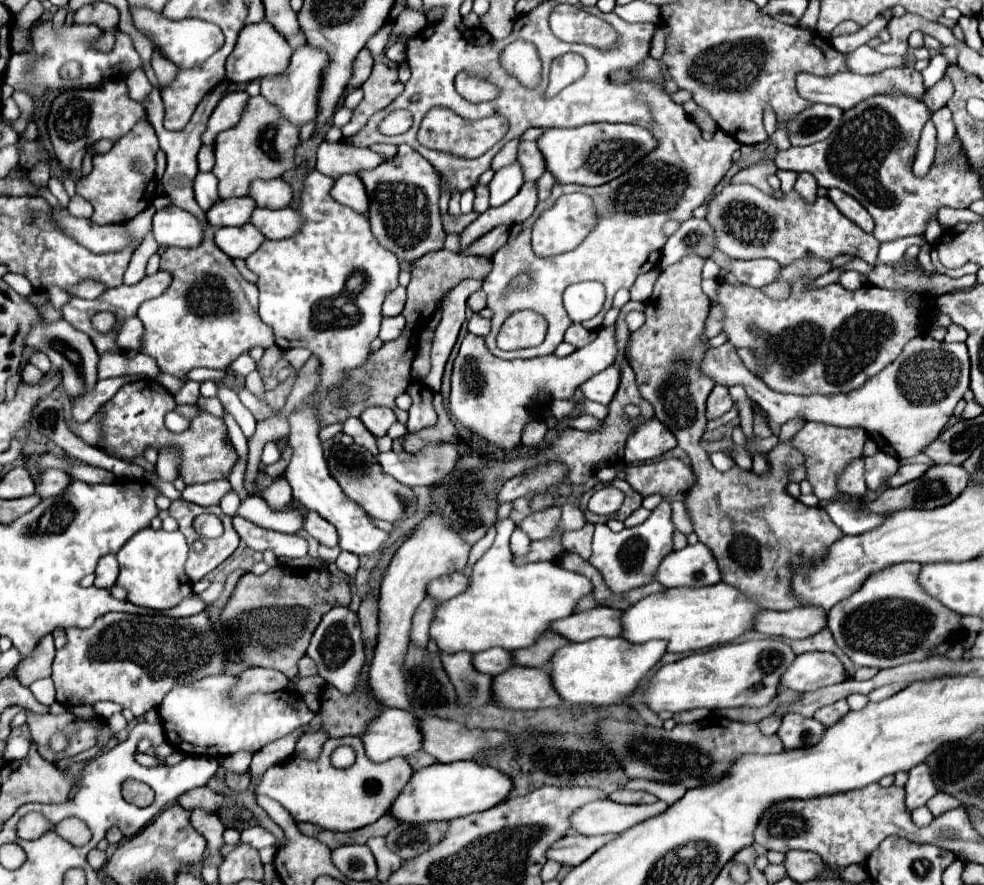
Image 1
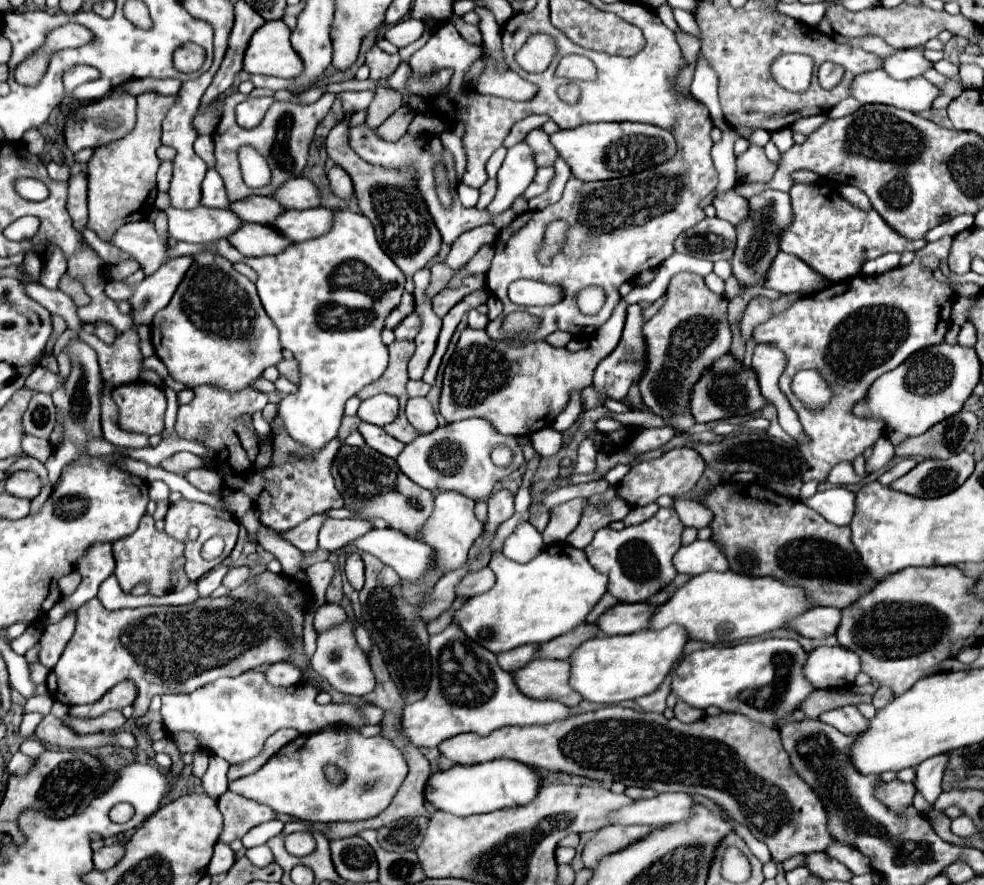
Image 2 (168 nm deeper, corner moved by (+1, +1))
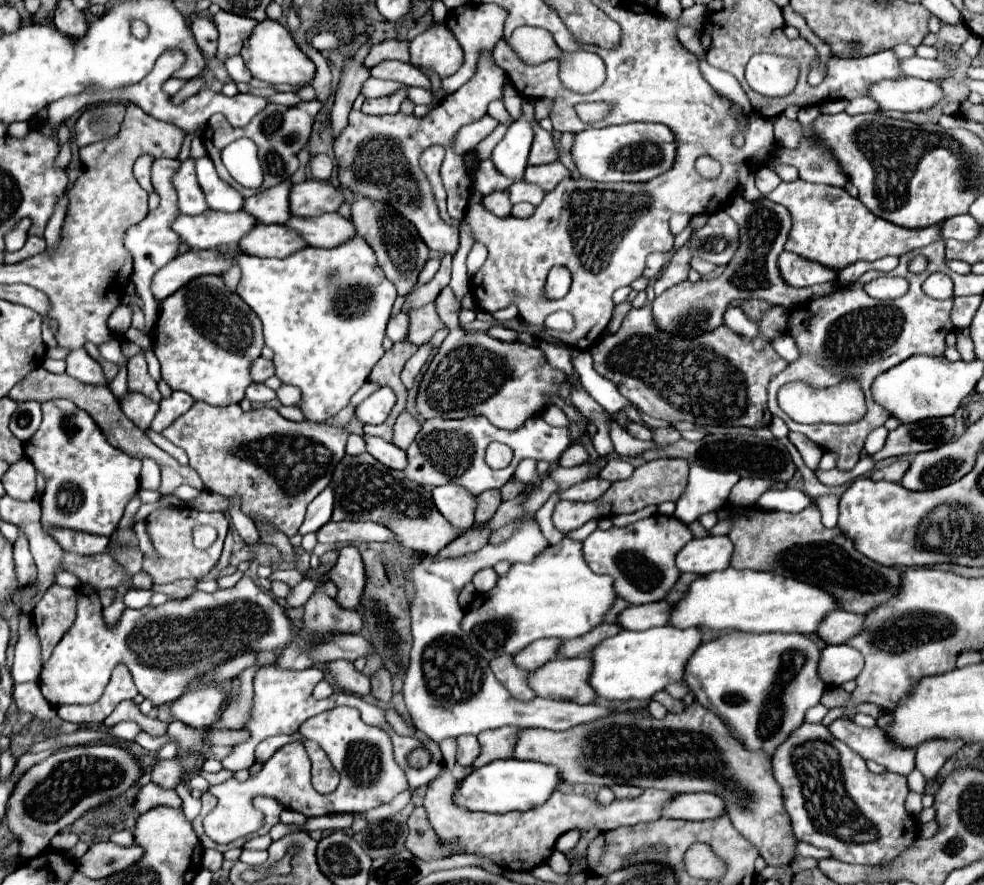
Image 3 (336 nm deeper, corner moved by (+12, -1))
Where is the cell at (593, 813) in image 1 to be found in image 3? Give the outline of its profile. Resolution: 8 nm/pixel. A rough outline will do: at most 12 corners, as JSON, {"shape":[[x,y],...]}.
{"shape":[[678,794],[662,818],[708,820],[724,812],[716,794]]}

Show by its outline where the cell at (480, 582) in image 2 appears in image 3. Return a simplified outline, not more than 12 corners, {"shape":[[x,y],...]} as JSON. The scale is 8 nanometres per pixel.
{"shape":[[492,568],[474,574],[476,592],[494,588],[498,574]]}

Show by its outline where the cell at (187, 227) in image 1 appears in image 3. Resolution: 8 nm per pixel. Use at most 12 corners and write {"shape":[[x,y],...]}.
{"shape":[[246,212],[180,214],[170,228],[192,250],[238,248]]}

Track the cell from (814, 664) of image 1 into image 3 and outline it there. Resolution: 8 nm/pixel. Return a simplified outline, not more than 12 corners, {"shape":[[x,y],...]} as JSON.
{"shape":[[826,646],[818,676],[826,686],[854,680],[862,654],[850,646]]}

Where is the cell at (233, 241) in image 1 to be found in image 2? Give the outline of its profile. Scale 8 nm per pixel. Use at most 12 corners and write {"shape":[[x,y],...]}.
{"shape":[[243,224],[229,242],[245,256],[279,254],[293,242],[271,226]]}

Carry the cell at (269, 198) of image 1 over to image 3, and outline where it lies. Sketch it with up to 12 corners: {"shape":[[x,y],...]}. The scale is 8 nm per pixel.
{"shape":[[318,180],[292,184],[290,214],[336,212],[344,196]]}

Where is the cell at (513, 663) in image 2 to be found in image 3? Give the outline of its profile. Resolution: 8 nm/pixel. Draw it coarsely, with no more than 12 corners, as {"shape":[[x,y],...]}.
{"shape":[[560,638],[536,640],[518,654],[514,664],[536,670],[556,658]]}

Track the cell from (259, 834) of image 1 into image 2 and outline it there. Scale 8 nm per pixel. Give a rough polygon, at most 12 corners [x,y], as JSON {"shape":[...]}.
{"shape":[[271,820],[243,836],[245,848],[261,846],[283,830],[281,820]]}

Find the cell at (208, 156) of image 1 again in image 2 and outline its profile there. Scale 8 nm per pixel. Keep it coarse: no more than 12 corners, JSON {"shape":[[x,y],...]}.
{"shape":[[199,136],[195,140],[195,154],[215,166],[211,136]]}

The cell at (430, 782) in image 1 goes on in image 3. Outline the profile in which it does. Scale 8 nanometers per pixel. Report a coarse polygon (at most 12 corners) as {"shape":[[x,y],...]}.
{"shape":[[494,760],[458,782],[470,812],[530,810],[560,782],[550,764]]}

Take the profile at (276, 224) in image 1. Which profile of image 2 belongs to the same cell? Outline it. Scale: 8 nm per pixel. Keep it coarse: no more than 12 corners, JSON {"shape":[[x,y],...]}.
{"shape":[[285,210],[273,226],[293,242],[333,228],[333,210]]}

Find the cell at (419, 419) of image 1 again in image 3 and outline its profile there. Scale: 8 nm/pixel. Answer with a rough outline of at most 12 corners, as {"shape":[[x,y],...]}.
{"shape":[[404,410],[394,424],[394,444],[406,450],[420,422]]}

